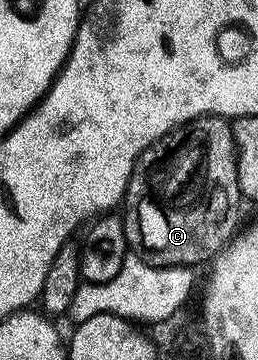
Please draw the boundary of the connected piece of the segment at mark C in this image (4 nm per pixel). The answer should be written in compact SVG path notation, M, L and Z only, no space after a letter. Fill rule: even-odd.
M210 114L204 118L194 118L192 122L187 122L183 126L178 126L176 130L170 130L165 136L161 136L144 153L142 159L133 168L131 179L127 185L125 195L125 207L127 214L123 218L123 227L127 232L128 247L143 245L142 253L146 261L153 266L189 266L199 268L199 265L210 263L231 242L236 233L235 222L231 219L231 213L235 210L235 205L241 202L239 185L237 184L237 168L235 167L235 137L231 135L232 123L226 118L216 118Z

